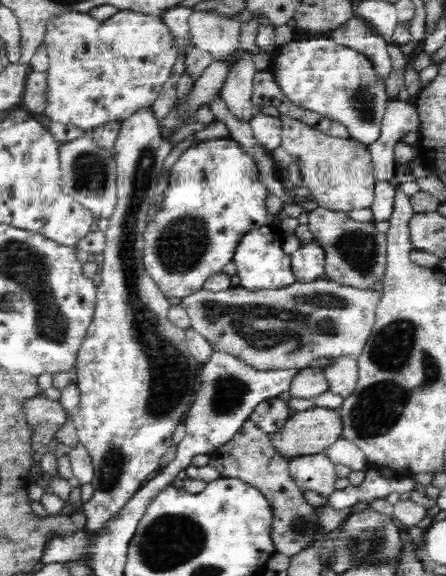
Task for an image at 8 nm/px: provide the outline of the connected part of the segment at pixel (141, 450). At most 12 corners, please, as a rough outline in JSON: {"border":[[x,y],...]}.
{"border":[[122,121],[72,418],[83,530],[161,469],[201,368],[143,262],[170,147]]}

